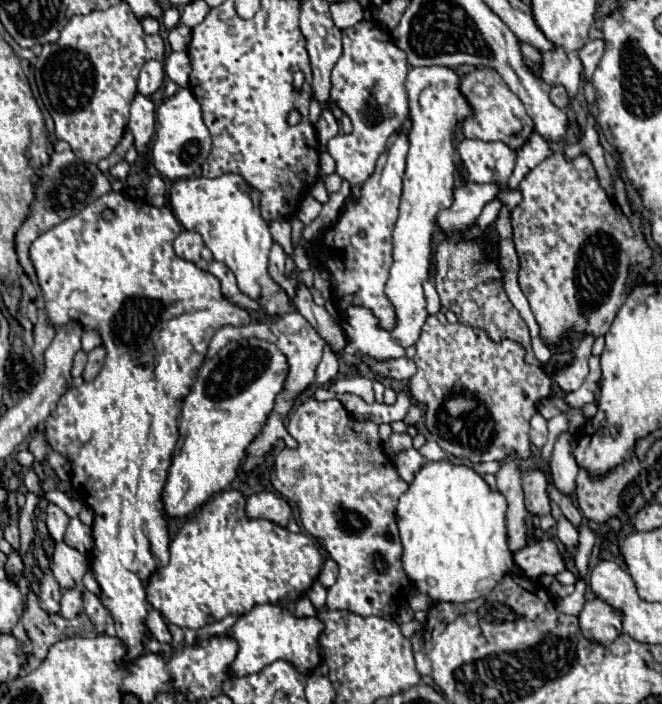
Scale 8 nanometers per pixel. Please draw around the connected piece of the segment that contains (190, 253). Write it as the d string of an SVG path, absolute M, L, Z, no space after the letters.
M183 230L177 240L175 240L175 254L183 260L189 262L197 262L201 258L201 250L203 250L203 238L197 232L187 232Z

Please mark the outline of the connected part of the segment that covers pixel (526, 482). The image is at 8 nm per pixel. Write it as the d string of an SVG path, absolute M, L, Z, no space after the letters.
M541 470L533 472L521 472L523 478L523 490L525 490L525 508L529 514L545 516L549 514L549 496L547 496L547 482L545 474Z

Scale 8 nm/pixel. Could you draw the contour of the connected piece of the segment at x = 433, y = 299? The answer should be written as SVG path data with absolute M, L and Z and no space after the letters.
M427 280L423 284L424 294L427 302L427 312L429 315L434 315L441 309L440 298L431 280Z

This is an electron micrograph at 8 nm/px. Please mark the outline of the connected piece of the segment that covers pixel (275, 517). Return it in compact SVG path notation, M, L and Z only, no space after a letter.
M259 492L259 494L253 494L247 498L245 514L251 520L265 518L279 526L287 526L289 518L291 518L291 506L287 504L285 498L279 498L273 492Z

